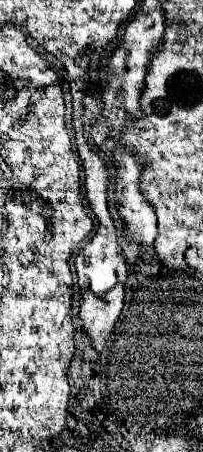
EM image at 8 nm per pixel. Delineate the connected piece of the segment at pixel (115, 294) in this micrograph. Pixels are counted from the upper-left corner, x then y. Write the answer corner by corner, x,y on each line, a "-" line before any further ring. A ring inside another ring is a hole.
117,284
115,288
111,288
103,296
105,304
93,304
93,292
91,290
81,292
79,318
83,320
83,330
87,336
91,336
97,352
103,350
103,344
105,344
107,336
111,334
111,330
113,330
113,326
121,314
123,294
125,294
123,286

